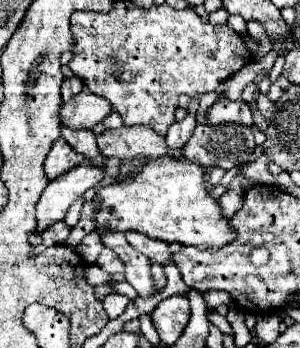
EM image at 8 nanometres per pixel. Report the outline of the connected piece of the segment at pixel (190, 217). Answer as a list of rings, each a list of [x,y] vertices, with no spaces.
[[[168,155],[150,159],[138,171],[132,171],[96,191],[94,203],[96,229],[88,233],[88,237],[84,237],[84,241],[80,241],[76,247],[76,253],[88,265],[92,265],[104,249],[104,243],[100,241],[100,229],[116,229],[120,233],[138,231],[152,239],[162,239],[166,243],[178,241],[198,249],[216,249],[234,239],[228,221],[220,215],[218,201],[212,199],[202,185],[202,167],[196,161],[180,161]]]

